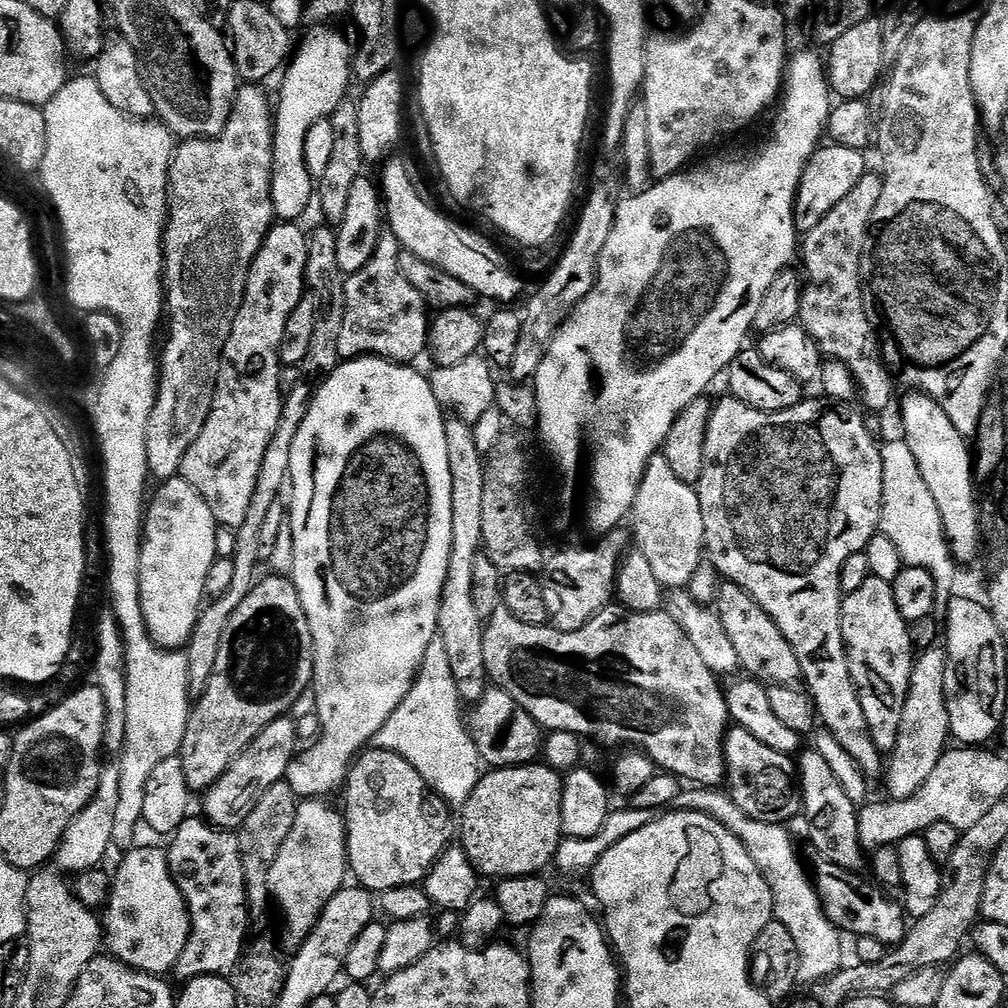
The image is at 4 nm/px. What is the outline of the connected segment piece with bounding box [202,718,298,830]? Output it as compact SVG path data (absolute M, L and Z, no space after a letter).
M292 718L270 722L270 726L266 726L266 730L262 730L262 734L258 734L258 738L254 738L248 749L232 763L230 770L226 770L226 774L222 774L222 778L218 778L218 782L214 782L214 786L203 793L203 815L208 823L216 828L238 830L242 822L246 822L250 810L254 810L258 798L262 798L270 786L287 777L290 762L298 755L296 726L297 721Z

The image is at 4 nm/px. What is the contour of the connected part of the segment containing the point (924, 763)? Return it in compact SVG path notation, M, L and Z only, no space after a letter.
M943 647L928 648L915 657L910 674L910 686L906 694L906 706L902 706L902 726L898 726L898 742L886 760L886 773L882 783L888 787L893 800L910 798L930 778L934 766L943 758L950 744L950 714L944 689L947 651Z

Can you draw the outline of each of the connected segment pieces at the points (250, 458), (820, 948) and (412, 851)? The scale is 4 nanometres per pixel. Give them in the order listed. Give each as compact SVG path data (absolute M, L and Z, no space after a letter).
M296 222L273 223L268 236L262 242L248 275L248 285L244 291L244 301L238 310L238 318L226 342L220 367L220 381L216 387L210 418L206 418L202 434L198 434L198 442L194 442L190 450L186 450L182 469L184 480L209 504L217 524L224 528L232 528L231 530L238 530L250 514L250 506L254 502L254 492L258 486L258 476L262 470L262 460L266 458L266 450L280 426L280 420L284 417L286 396L279 390L279 374L282 367L280 347L284 345L286 322L290 322L290 314L294 314L298 302L306 295L305 272L310 236L307 231L304 233L300 226Z
M688 786L680 791L678 798L674 798L671 807L681 812L705 812L710 818L714 818L730 834L734 834L746 846L750 858L762 870L766 882L772 891L772 910L774 919L782 922L790 934L794 934L794 946L798 946L798 981L801 985L811 986L819 980L824 980L830 974L840 971L840 939L842 933L835 928L822 910L822 902L816 893L816 885L813 877L804 869L800 856L796 853L796 844L792 841L789 830L783 824L771 824L770 822L758 822L742 810L732 801L731 795L720 790L705 791L700 786Z
M373 747L371 750L365 751L356 757L352 767L348 769L348 779L342 792L343 796L342 811L348 825L348 863L350 872L353 877L356 875L355 883L359 887L366 888L374 894L383 894L394 890L396 887L419 885L428 877L428 871L432 869L436 859L443 854L445 848L449 847L451 840L448 839L454 836L454 818L452 822L452 816L448 813L450 811L448 801L441 798L438 793L428 787L428 783L422 778L422 774L418 774L418 770L414 770L414 766L410 766L410 762L406 762L406 758L402 758L396 752L389 752L387 748Z

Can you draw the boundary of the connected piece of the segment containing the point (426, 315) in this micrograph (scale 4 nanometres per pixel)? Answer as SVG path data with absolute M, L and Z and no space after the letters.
M391 230L380 233L380 241L370 262L362 270L351 273L345 282L345 322L338 339L338 354L341 361L358 360L361 356L378 356L382 360L397 362L416 362L420 355L425 355L428 346L428 329L430 327L430 309L428 304L410 286L406 274L402 272L400 257L402 249L398 238Z

